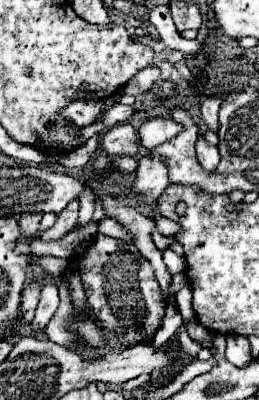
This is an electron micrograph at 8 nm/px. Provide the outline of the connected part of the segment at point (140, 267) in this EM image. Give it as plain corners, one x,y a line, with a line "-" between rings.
98,235
94,243
72,261
82,277
88,307
104,329
108,343
136,345
140,341
152,341
162,323
166,301
148,259
144,259
132,243

